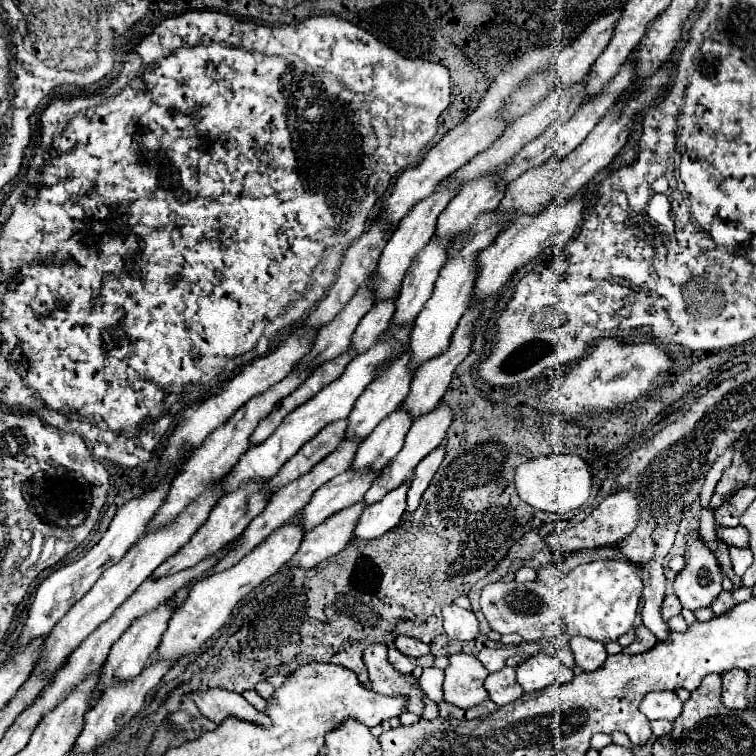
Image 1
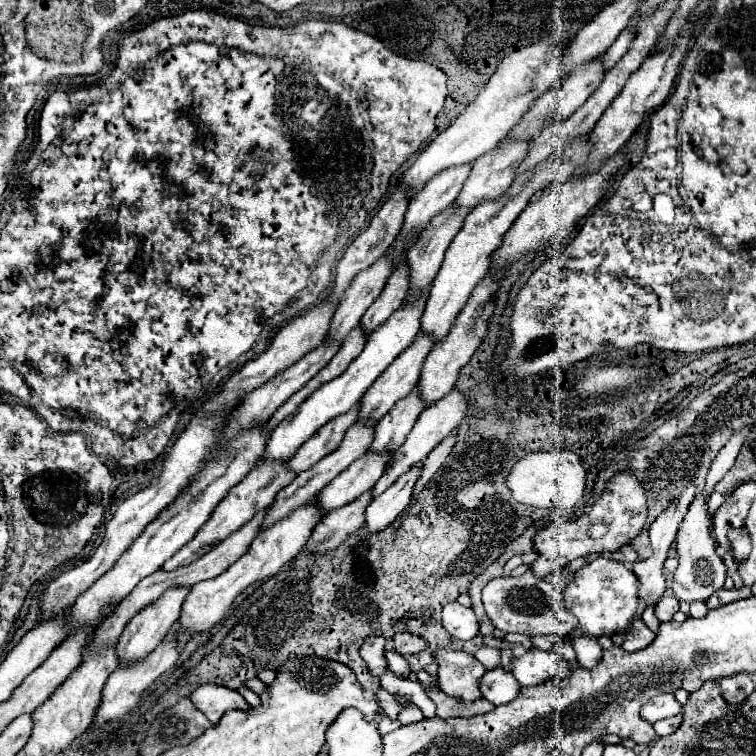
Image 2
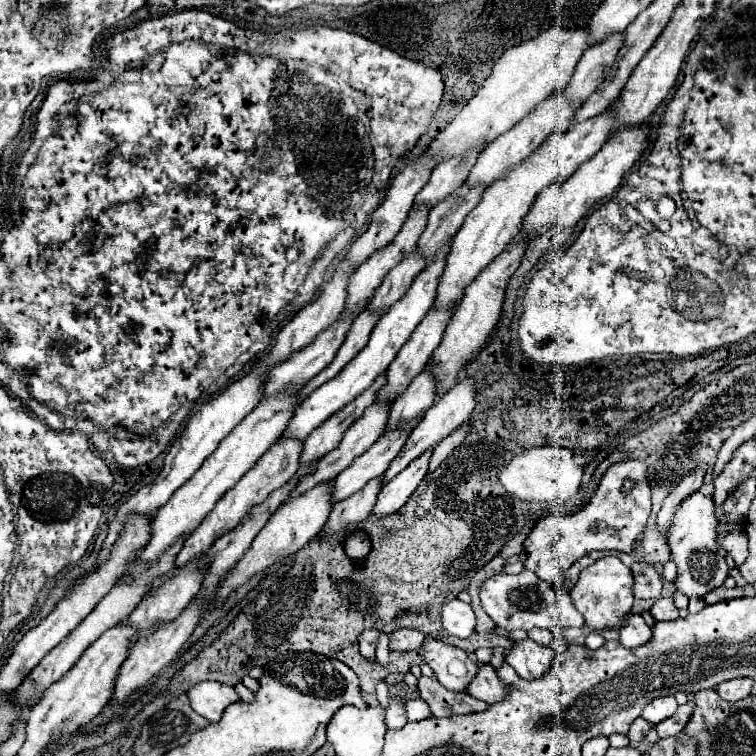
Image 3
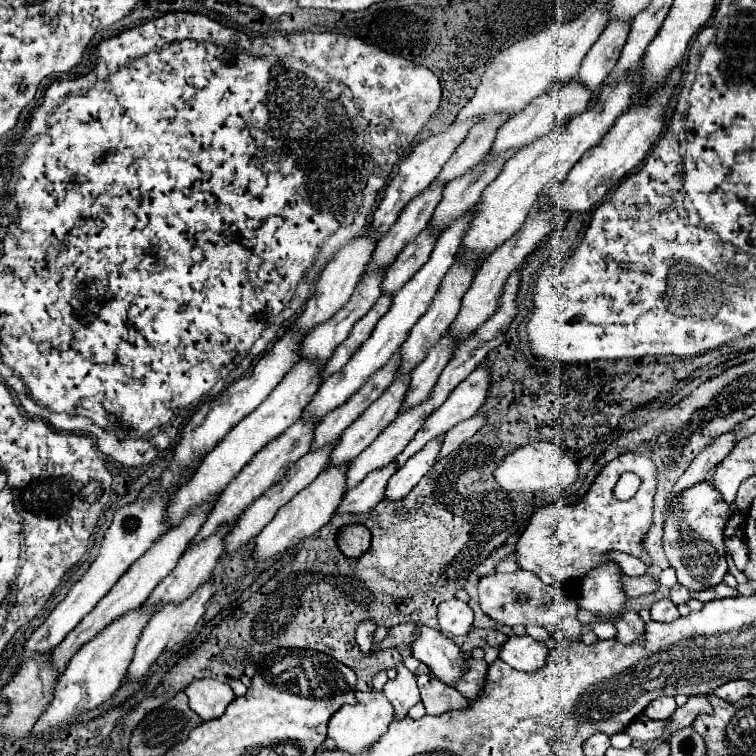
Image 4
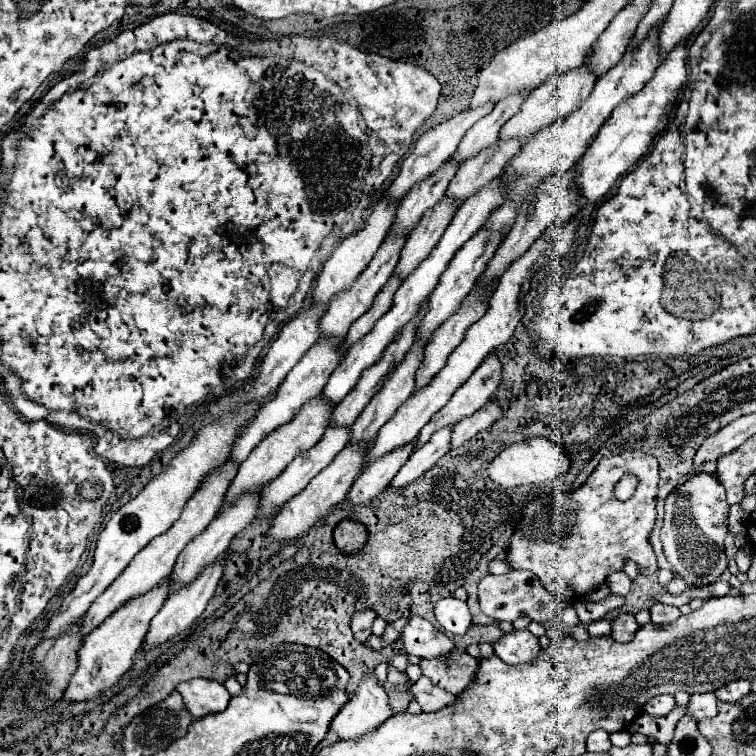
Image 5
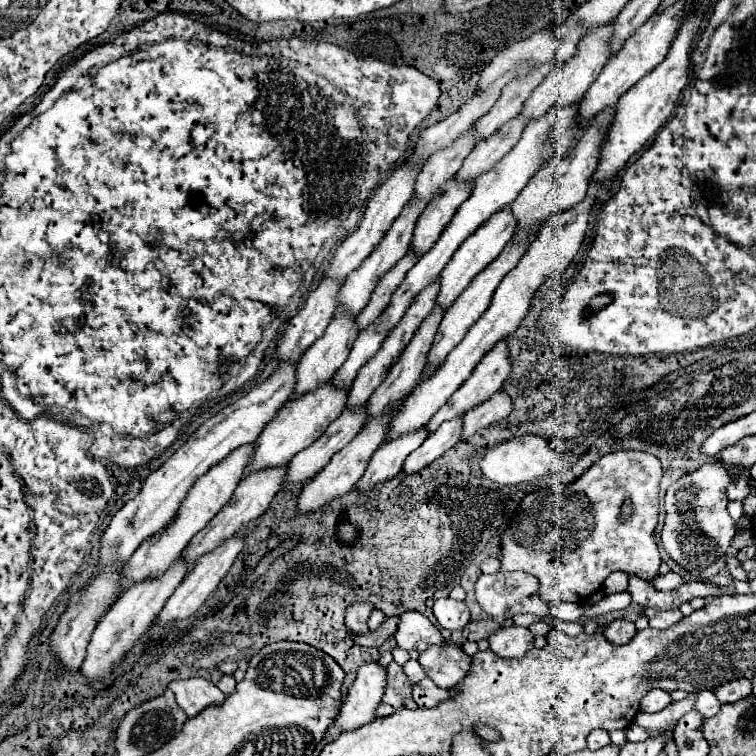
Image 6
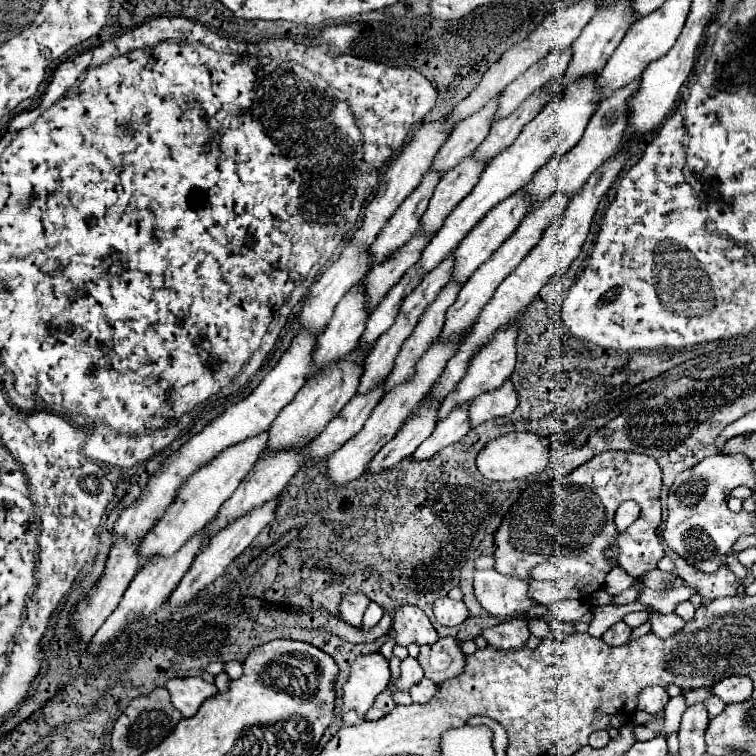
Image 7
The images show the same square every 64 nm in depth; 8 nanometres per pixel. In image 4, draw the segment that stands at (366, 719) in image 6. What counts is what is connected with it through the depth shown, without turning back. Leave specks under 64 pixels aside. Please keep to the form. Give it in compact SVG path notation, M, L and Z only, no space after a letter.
M374 690L374 698L370 702L360 702L356 706L342 706L328 724L328 738L332 738L336 742L338 750L344 750L348 754L364 754L368 752L380 738L382 734L388 730L390 722L392 722L392 704L386 700L384 694L378 694Z

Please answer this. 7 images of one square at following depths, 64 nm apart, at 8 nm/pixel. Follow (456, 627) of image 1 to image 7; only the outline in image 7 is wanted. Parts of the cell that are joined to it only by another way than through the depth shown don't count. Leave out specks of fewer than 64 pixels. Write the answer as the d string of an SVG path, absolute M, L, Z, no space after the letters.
M438 598L434 602L434 616L442 626L458 626L468 618L468 608L464 602L456 602L452 598Z

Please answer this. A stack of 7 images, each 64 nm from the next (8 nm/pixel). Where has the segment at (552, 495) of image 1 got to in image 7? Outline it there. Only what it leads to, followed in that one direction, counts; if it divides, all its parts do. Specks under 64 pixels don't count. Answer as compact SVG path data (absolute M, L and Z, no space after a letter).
M532 432L504 434L502 438L492 440L476 458L476 466L484 474L484 478L496 480L496 482L510 482L510 480L540 474L540 472L546 470L548 462L550 462L550 448L544 446L540 436L536 436Z

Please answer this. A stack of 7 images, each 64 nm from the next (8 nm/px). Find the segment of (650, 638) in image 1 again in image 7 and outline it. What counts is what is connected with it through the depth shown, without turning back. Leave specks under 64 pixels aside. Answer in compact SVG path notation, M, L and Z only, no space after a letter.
M616 622L614 626L610 626L604 634L602 634L602 640L608 644L608 646L622 646L630 640L630 634L632 634L632 628L624 622Z

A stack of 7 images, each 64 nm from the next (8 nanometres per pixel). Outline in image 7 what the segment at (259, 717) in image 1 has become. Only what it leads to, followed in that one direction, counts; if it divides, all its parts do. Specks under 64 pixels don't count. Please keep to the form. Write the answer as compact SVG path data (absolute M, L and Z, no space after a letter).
M172 678L166 684L172 704L182 712L184 718L190 718L198 712L198 708L212 696L218 694L214 684L208 684L202 678Z

